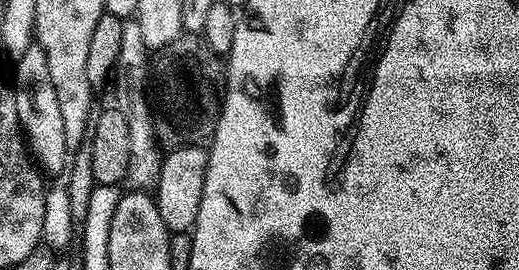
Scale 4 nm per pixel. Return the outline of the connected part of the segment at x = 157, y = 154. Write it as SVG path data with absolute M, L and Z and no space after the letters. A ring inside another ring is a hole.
M126 18L122 21L120 37L120 58L112 73L112 84L118 87L117 107L121 108L128 122L128 142L130 143L130 175L129 183L134 186L150 186L155 183L160 174L163 153L154 138L154 121L152 108L148 103L147 84L150 74L151 57L144 42L144 33L140 31L137 18ZM147 55L147 57L146 57ZM150 184L150 185L146 185Z

